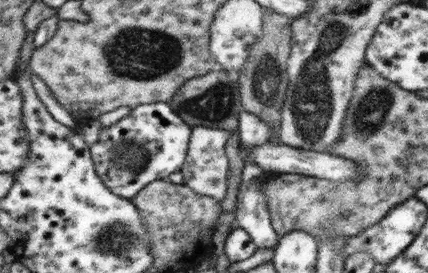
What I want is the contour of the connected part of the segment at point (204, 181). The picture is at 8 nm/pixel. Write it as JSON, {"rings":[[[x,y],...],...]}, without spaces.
{"rings":[[[206,126],[194,127],[196,136],[192,136],[192,160],[188,160],[188,168],[182,172],[182,184],[221,202],[228,188],[229,161],[225,146],[230,131]]]}

